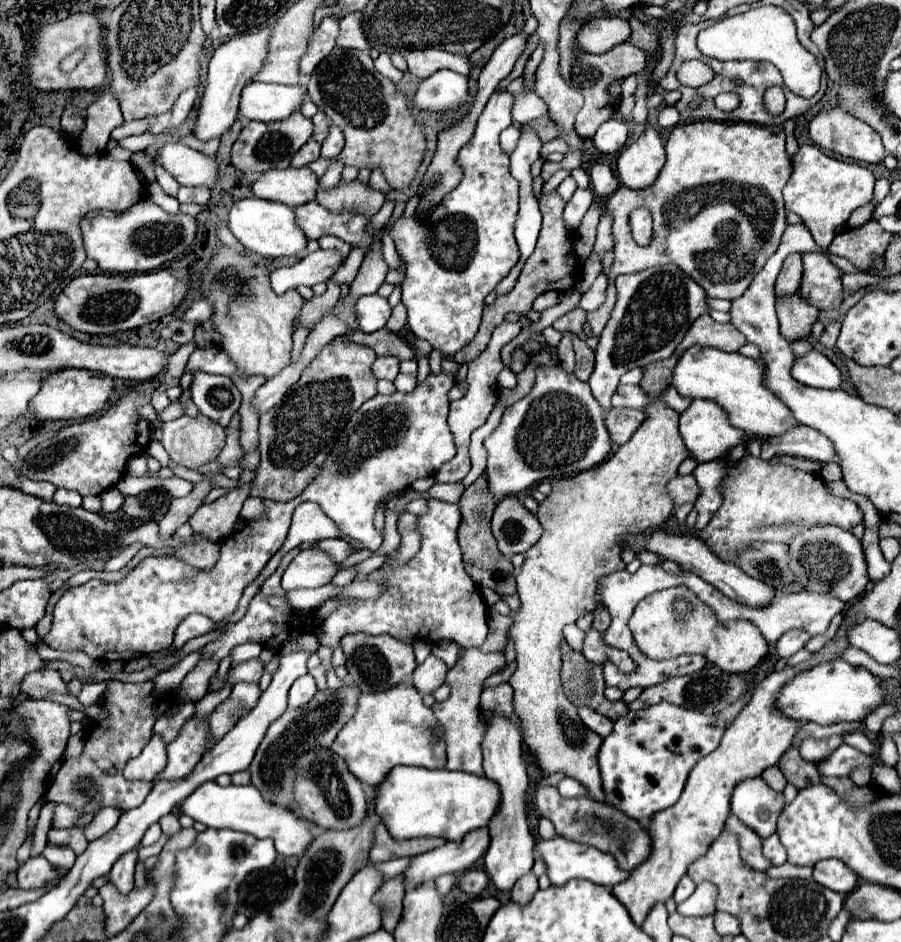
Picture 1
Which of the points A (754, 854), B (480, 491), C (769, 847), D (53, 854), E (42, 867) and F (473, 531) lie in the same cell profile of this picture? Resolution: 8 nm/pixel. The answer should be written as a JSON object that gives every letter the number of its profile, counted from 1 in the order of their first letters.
{"A":1,"B":2,"C":3,"D":4,"E":5,"F":2}

